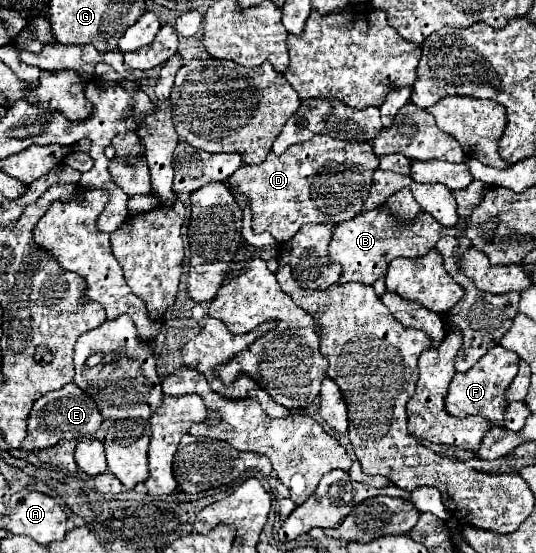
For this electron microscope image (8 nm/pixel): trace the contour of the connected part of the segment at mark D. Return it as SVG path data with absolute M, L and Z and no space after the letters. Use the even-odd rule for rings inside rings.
M319 134L309 142L289 146L281 156L269 152L263 164L243 164L231 176L231 186L249 198L253 232L269 232L279 244L283 244L293 238L303 224L337 224L357 216L369 196L377 166L379 158L373 154L371 144L343 142Z

